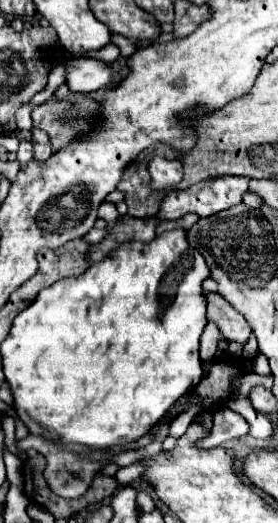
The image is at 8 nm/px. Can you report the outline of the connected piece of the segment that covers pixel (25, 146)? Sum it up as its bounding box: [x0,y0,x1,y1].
[16,141,33,168]

